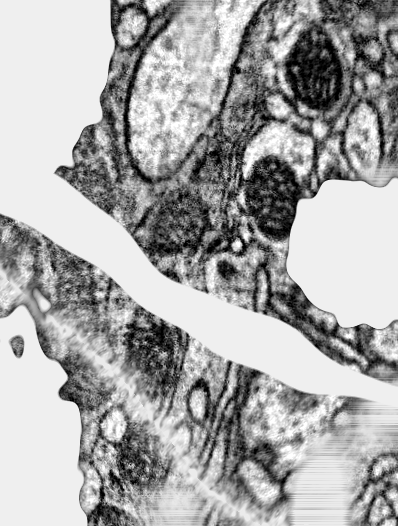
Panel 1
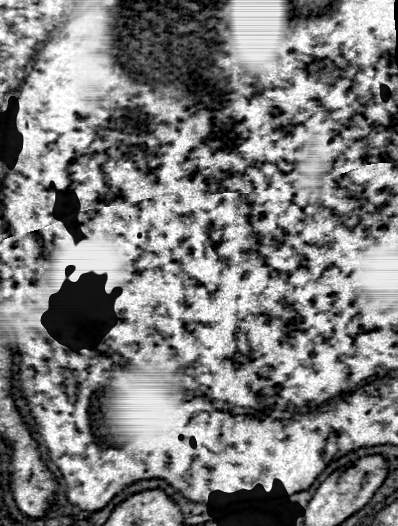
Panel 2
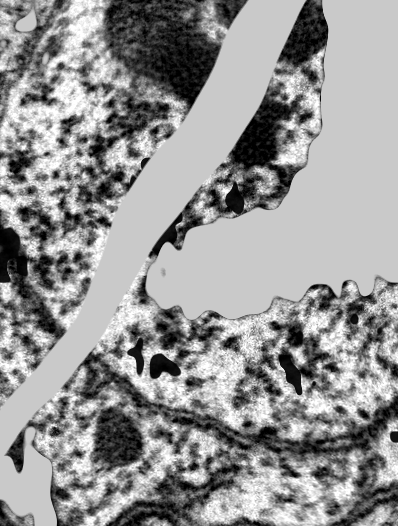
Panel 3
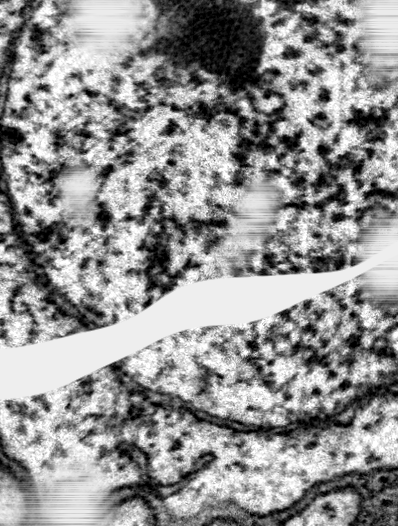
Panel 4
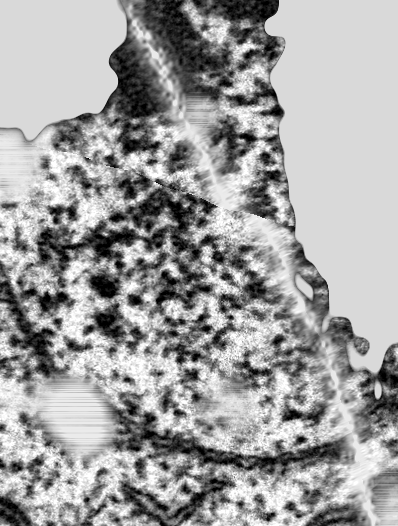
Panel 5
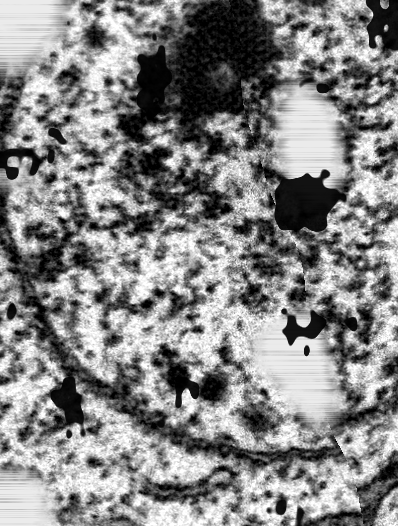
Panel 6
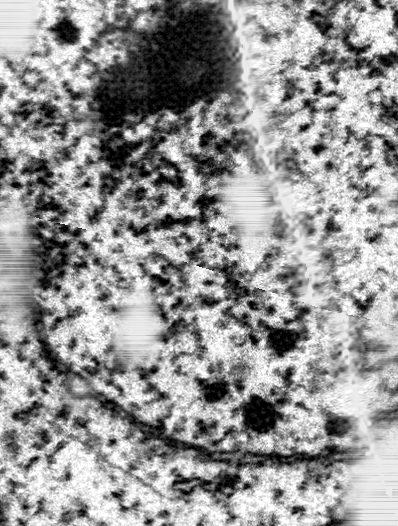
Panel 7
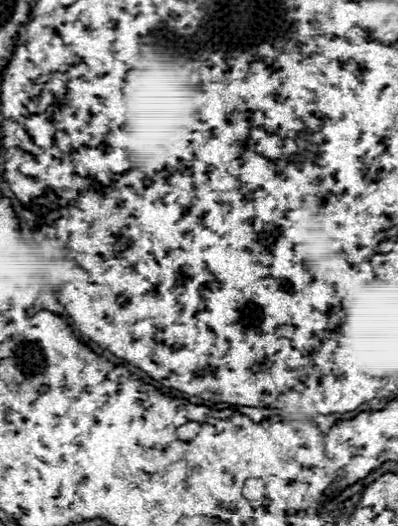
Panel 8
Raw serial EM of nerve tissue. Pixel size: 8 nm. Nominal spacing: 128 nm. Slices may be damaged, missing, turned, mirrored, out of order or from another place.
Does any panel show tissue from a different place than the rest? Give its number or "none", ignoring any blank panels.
1

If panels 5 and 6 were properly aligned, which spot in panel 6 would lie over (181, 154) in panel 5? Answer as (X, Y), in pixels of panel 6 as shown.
(237, 153)

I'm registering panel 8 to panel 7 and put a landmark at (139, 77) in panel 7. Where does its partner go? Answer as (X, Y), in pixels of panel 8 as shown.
(188, 29)

